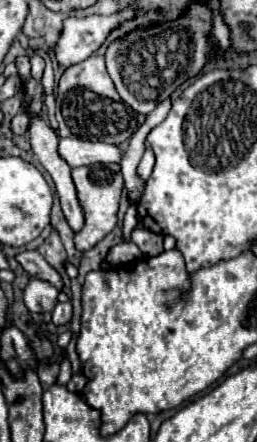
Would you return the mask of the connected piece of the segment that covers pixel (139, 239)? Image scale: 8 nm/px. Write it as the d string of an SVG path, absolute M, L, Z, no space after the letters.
M135 228L131 234L131 240L139 246L139 250L145 256L157 256L163 252L163 236L153 234L147 228Z

